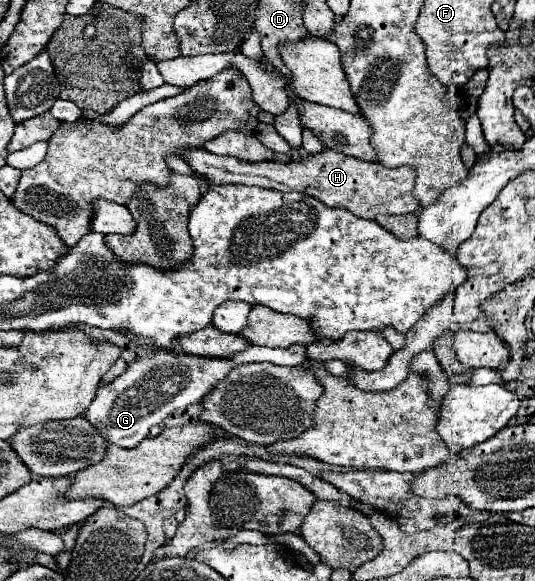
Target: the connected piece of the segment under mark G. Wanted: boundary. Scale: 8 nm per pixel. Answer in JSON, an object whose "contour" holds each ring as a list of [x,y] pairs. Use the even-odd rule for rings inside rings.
{"contour":[[[252,346],[246,352],[242,352],[242,356],[234,356],[234,360],[198,360],[196,356],[190,356],[182,350],[176,350],[176,354],[156,352],[138,358],[134,364],[128,366],[128,370],[122,376],[118,376],[106,386],[100,386],[92,404],[84,412],[84,418],[90,424],[94,424],[94,428],[106,442],[120,448],[136,448],[148,436],[152,426],[160,424],[176,408],[186,408],[194,402],[200,402],[202,396],[212,392],[216,384],[222,382],[224,376],[236,366],[248,362],[298,366],[306,360],[304,350],[304,346],[294,346],[286,350]]]}

